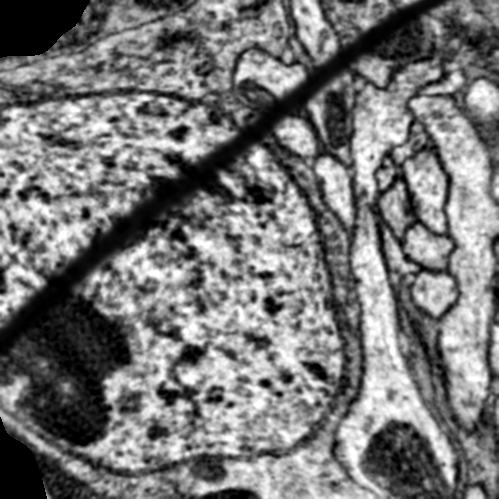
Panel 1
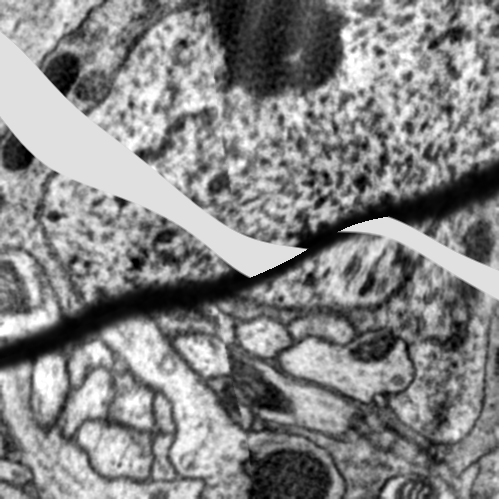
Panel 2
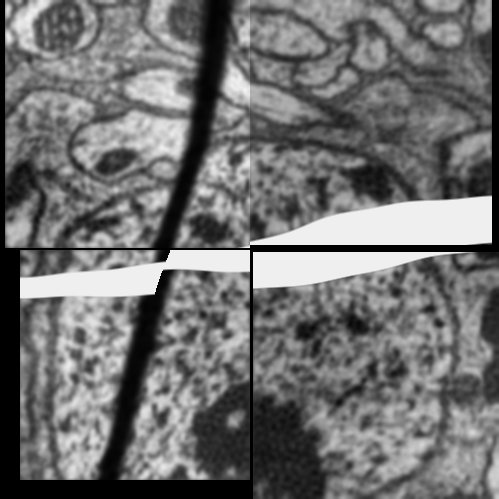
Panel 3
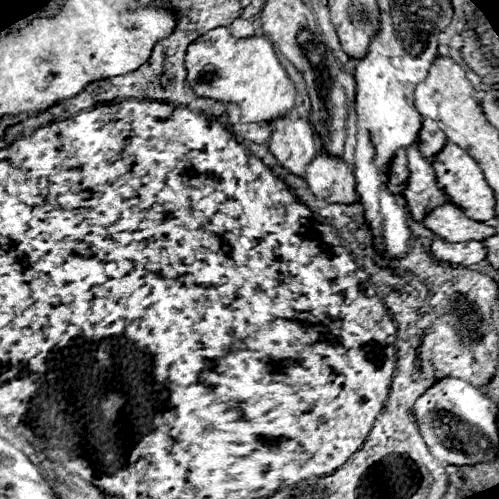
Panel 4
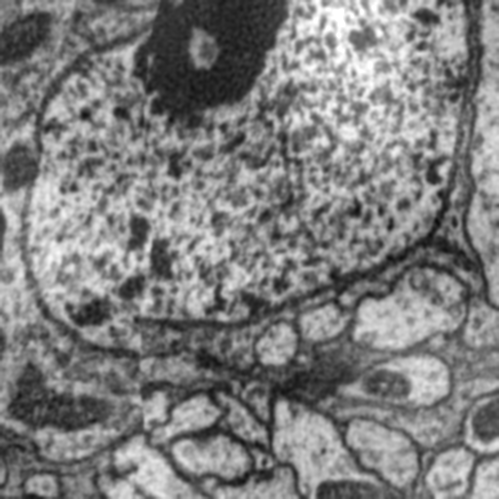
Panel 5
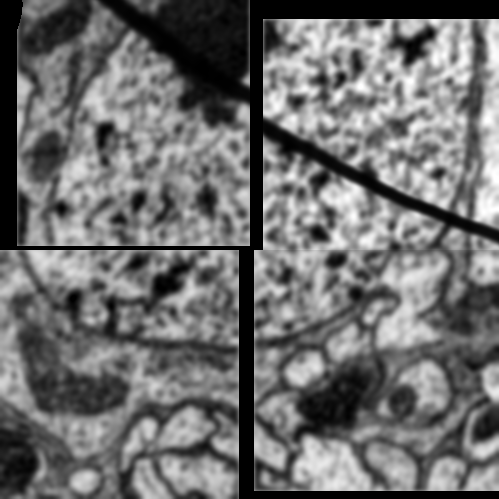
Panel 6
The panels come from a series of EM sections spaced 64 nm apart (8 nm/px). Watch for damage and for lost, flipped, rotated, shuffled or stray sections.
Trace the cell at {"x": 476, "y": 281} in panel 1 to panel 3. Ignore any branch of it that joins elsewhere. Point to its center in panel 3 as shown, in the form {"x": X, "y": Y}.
{"x": 334, "y": 0}

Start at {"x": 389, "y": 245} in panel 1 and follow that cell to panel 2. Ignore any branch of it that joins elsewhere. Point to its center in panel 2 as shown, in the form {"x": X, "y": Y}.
{"x": 82, "y": 360}

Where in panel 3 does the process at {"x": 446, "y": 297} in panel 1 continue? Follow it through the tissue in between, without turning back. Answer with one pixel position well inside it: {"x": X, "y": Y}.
{"x": 369, "y": 51}

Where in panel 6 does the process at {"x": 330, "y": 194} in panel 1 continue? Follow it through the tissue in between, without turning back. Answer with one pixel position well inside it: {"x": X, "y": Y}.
{"x": 307, "y": 367}

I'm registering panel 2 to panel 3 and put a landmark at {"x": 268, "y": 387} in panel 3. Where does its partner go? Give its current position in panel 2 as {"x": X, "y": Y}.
{"x": 256, "y": 111}

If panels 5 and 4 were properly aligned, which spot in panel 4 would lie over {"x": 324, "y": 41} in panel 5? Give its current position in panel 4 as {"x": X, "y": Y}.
{"x": 53, "y": 289}

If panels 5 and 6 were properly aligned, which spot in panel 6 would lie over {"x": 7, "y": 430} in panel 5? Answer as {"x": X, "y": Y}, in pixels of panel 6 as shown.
{"x": 42, "y": 422}

